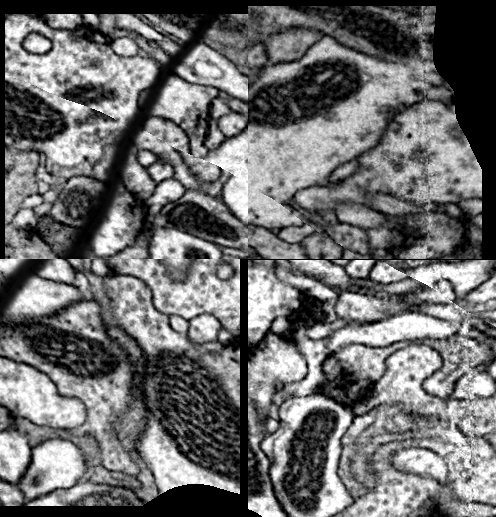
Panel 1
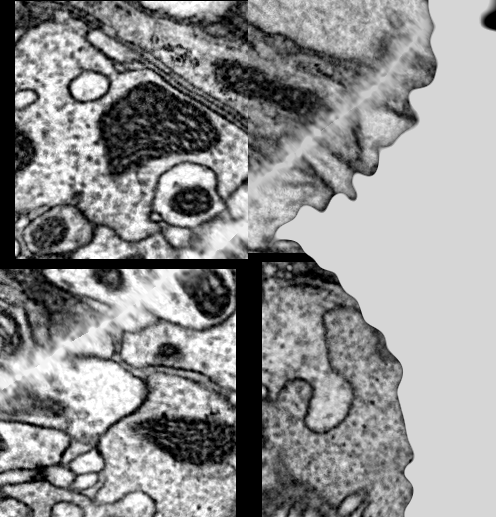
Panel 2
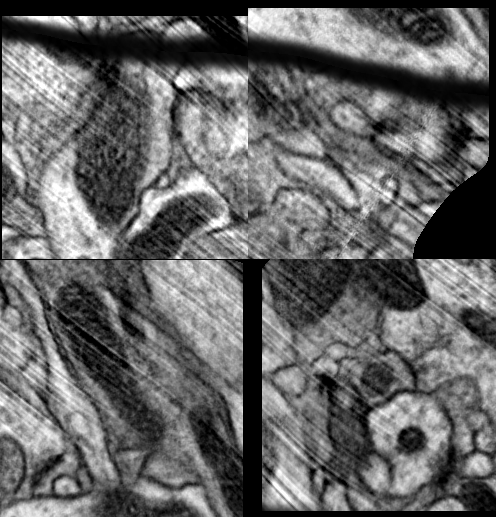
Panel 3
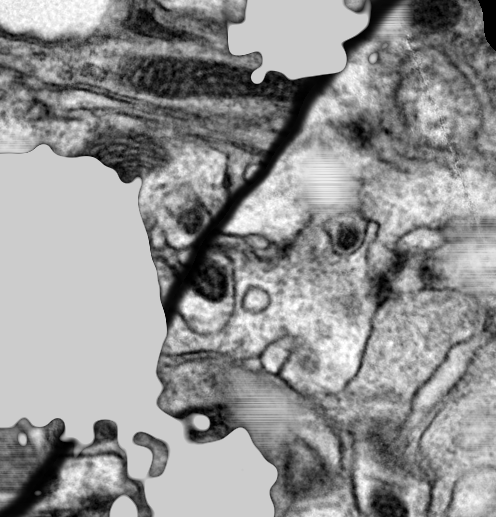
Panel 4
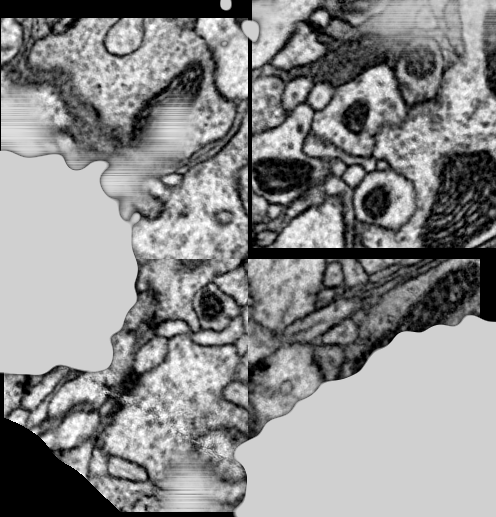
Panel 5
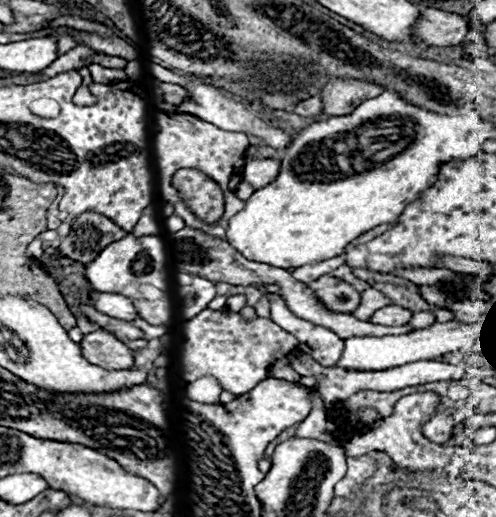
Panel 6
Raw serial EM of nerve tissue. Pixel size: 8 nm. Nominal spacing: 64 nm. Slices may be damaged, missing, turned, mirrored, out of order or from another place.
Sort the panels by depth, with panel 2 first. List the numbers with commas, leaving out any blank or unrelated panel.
2, 5, 4, 3, 1, 6

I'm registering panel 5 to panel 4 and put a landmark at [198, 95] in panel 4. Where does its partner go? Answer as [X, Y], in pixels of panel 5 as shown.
[424, 295]

